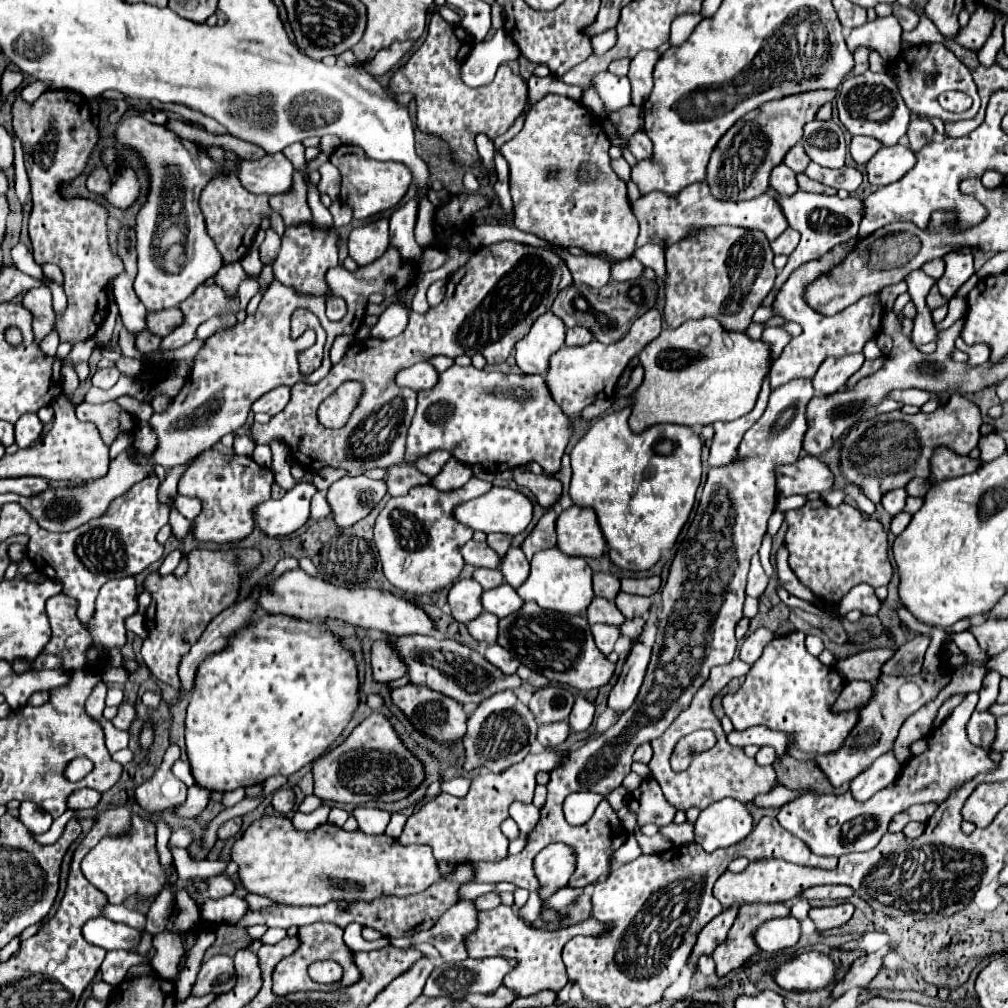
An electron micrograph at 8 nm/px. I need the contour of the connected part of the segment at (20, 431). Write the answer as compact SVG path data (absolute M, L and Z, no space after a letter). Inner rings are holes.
M25 413L15 423L15 443L19 447L29 447L41 437L41 431L43 431L43 423L39 421L39 417L35 413Z

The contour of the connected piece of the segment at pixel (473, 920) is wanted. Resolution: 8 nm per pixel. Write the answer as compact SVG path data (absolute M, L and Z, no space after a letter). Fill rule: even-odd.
M461 901L459 905L447 909L447 913L443 913L443 917L431 929L413 936L389 938L389 940L391 945L397 948L431 943L441 953L443 961L453 963L467 959L463 937L475 927L477 927L477 911L473 907L473 901Z

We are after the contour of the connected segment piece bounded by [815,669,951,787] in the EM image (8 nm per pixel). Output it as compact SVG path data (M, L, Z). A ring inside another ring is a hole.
M946 669L933 674L921 672L918 675L911 675L911 677L881 675L873 687L875 695L873 695L871 703L859 711L859 721L855 723L855 727L851 729L851 733L847 735L843 745L835 753L825 753L825 755L817 757L815 765L825 773L825 777L829 779L829 783L833 787L841 787L843 783L853 781L863 769L869 769L875 759L879 759L883 753L889 753L893 749L893 743L897 739L899 727L903 725L903 721L911 713L915 713L917 709L921 709L923 705L933 701L950 680L951 671ZM907 687L915 687L915 689L911 689L911 693L905 695L903 689L907 689Z

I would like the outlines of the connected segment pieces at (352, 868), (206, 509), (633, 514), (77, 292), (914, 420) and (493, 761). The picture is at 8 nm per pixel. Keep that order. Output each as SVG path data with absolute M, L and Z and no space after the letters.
M271 815L251 823L249 829L235 839L231 847L231 861L239 865L241 885L249 893L265 895L283 905L313 905L321 907L329 901L375 901L383 895L407 897L421 893L439 881L439 863L427 845L399 845L399 839L381 835L365 835L357 831L343 831L337 825L325 823L313 831L297 831L289 817Z
M205 449L197 457L189 461L189 467L179 479L179 495L197 497L203 505L199 517L193 521L193 533L201 541L215 541L215 543L231 543L247 537L253 531L253 505L267 501L271 497L273 487L273 473L269 469L259 467L251 457L239 455L223 455L217 449Z
M625 407L625 409L617 411L617 413L609 413L605 417L599 417L591 425L591 429L585 433L585 437L577 441L577 445L571 451L571 469L573 469L573 475L571 475L571 485L569 485L569 497L573 499L573 503L577 507L591 507L597 513L597 521L601 525L605 541L609 545L609 557L611 557L611 561L617 567L627 569L627 571L647 571L647 569L651 569L661 559L661 553L665 549L671 549L675 545L675 541L677 541L683 525L689 519L689 513L691 513L693 503L695 503L695 493L697 493L697 487L699 487L699 481L701 481L701 439L689 427L685 427L685 425L669 425L669 423L667 425L653 425L651 429L645 429L643 433L635 435L635 433L631 433L629 425L627 425L629 413L631 413L629 407Z
M45 91L35 103L25 103L19 97L13 103L13 131L21 139L23 153L25 153L25 169L31 183L31 199L33 209L29 217L29 237L31 237L31 251L37 265L53 263L63 273L63 289L67 293L67 307L61 313L55 313L55 325L53 331L59 333L61 343L77 345L81 341L87 341L95 335L99 325L103 323L109 307L107 297L107 281L113 275L119 275L123 271L123 261L119 261L119 255L115 255L109 247L107 237L107 217L109 211L93 201L93 199L63 199L59 195L59 183L71 181L77 175L83 173L87 167L87 161L99 141L99 131L91 121L91 103L79 93L71 91Z
M951 397L933 413L905 415L901 411L891 411L863 419L847 433L843 441L841 471L851 483L859 485L873 503L879 503L885 491L905 487L905 483L913 477L927 479L929 457L937 445L947 445L959 455L969 455L971 449L975 449L979 443L981 423L983 419L979 407L965 397Z
M513 691L495 693L489 699L485 699L467 721L467 733L463 737L463 745L467 751L465 769L471 771L475 767L483 767L493 773L499 773L511 767L513 763L523 761L535 737L537 737L537 721L531 709L527 709L527 705L521 703Z

